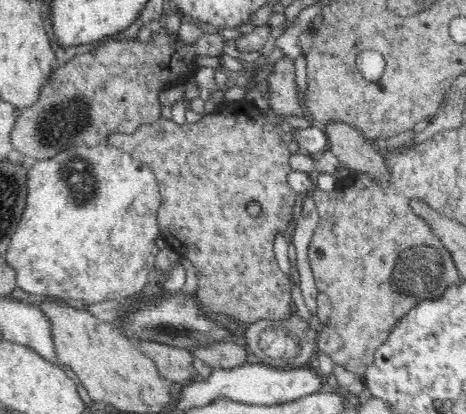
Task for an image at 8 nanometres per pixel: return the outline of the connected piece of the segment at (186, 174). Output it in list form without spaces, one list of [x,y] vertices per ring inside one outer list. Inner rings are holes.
[[[285,56],[272,67],[273,73],[267,72],[266,75],[269,90],[269,99],[266,100],[272,111],[260,111],[245,100],[223,101],[220,104],[222,108],[191,117],[183,125],[160,116],[154,124],[138,126],[128,135],[113,133],[107,137],[107,144],[121,148],[154,173],[161,193],[156,218],[161,237],[196,267],[197,298],[201,306],[217,316],[235,318],[240,327],[260,320],[280,322],[290,316],[292,302],[291,282],[274,257],[273,244],[278,232],[284,236],[297,196],[287,181],[291,171],[288,163],[291,153],[285,130],[288,126],[281,117],[303,116],[304,106],[298,103],[294,60]],[[250,201],[261,204],[261,213],[256,217],[246,212],[246,204]]]

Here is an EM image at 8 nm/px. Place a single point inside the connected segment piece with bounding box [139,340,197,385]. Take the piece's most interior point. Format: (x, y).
(174, 363)

